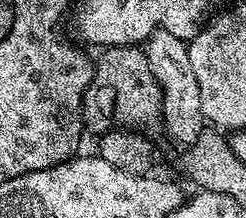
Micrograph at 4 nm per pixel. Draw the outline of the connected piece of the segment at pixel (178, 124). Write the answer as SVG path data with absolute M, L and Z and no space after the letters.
M156 29L149 40L144 42L143 48L151 67L151 75L155 75L161 88L163 130L171 140L178 141L181 147L188 147L203 131L199 79L195 79L195 71L191 71L189 46L183 39L171 35L171 31Z

